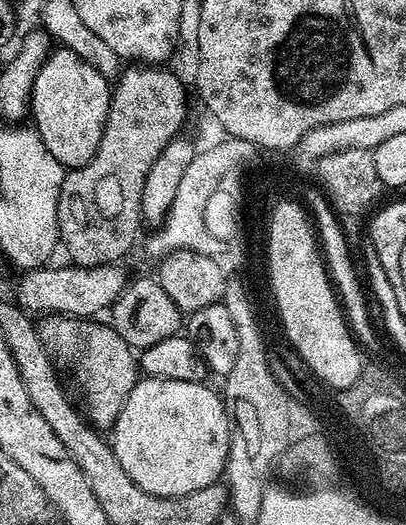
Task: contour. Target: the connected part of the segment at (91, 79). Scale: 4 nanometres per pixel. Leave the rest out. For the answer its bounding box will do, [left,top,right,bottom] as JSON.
[29,48,113,168]

